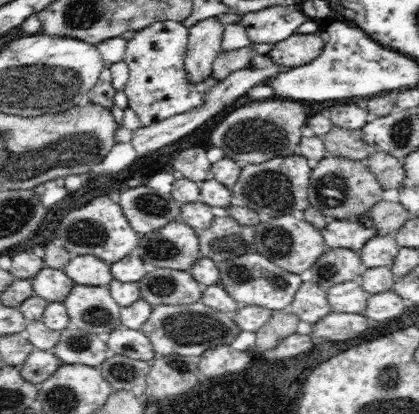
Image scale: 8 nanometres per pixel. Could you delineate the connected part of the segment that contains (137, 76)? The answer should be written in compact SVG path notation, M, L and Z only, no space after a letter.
M165 20L135 33L126 44L123 60L128 65L130 76L124 92L128 97L128 106L135 111L141 125L148 126L199 107L205 91L218 82L213 76L197 85L187 82L184 63L188 43L189 31L182 22Z

